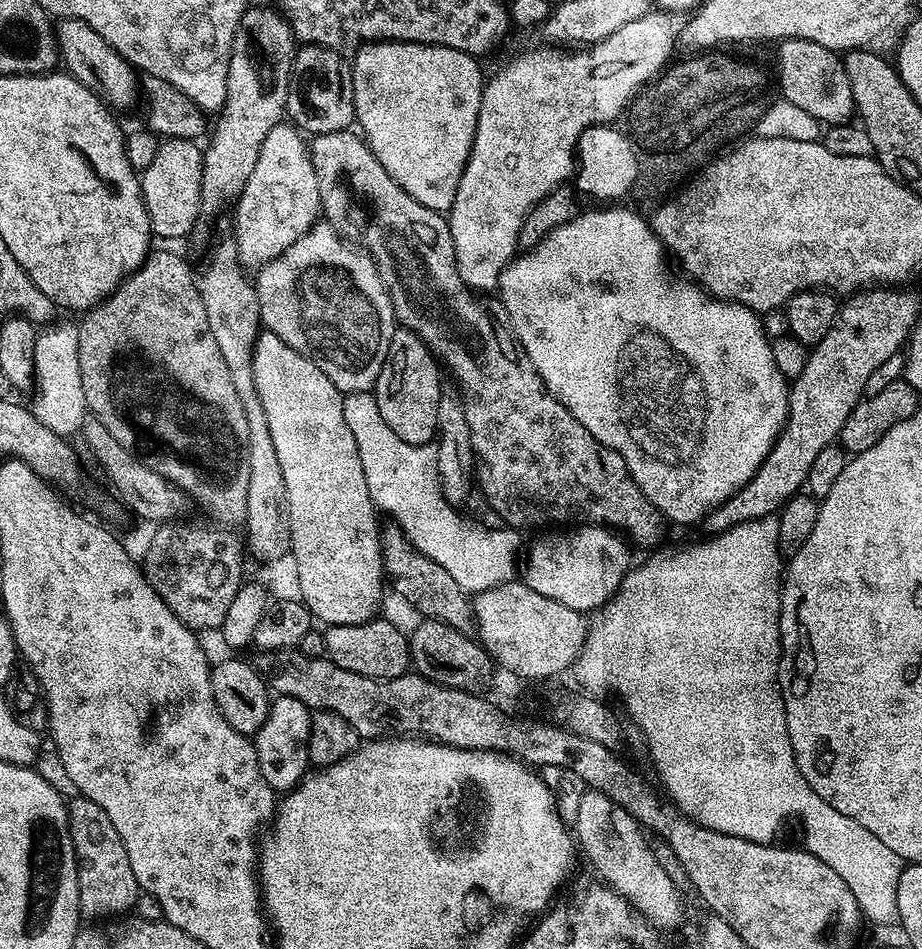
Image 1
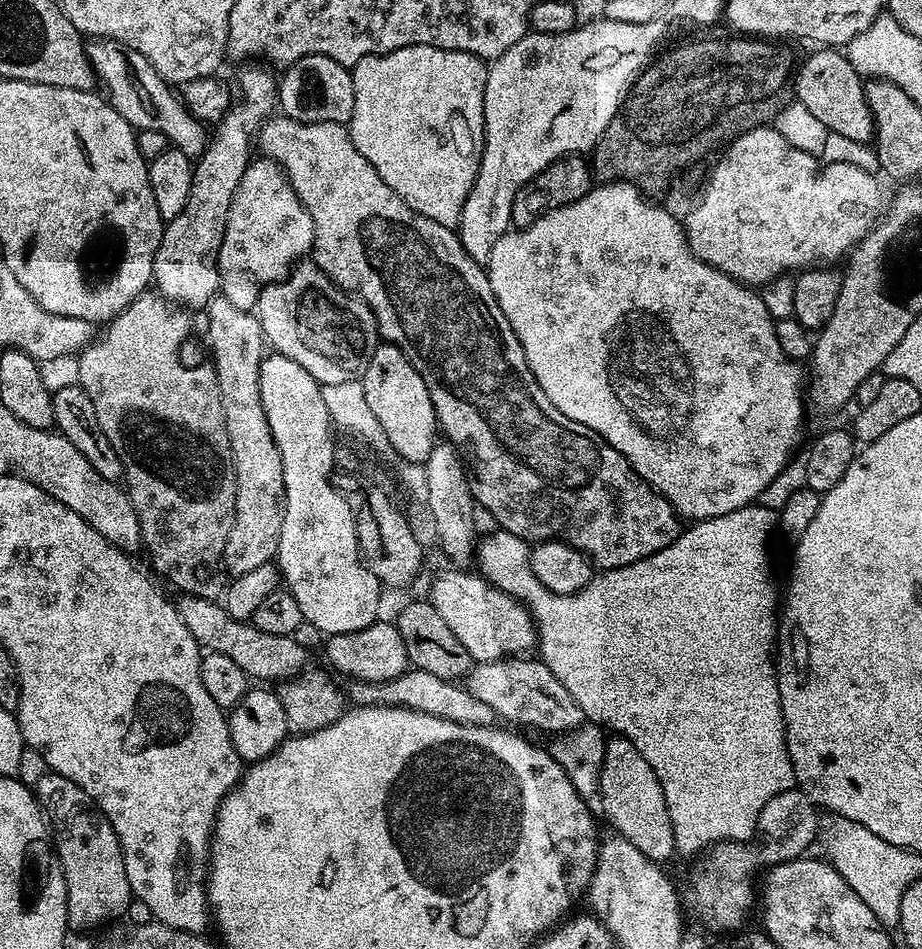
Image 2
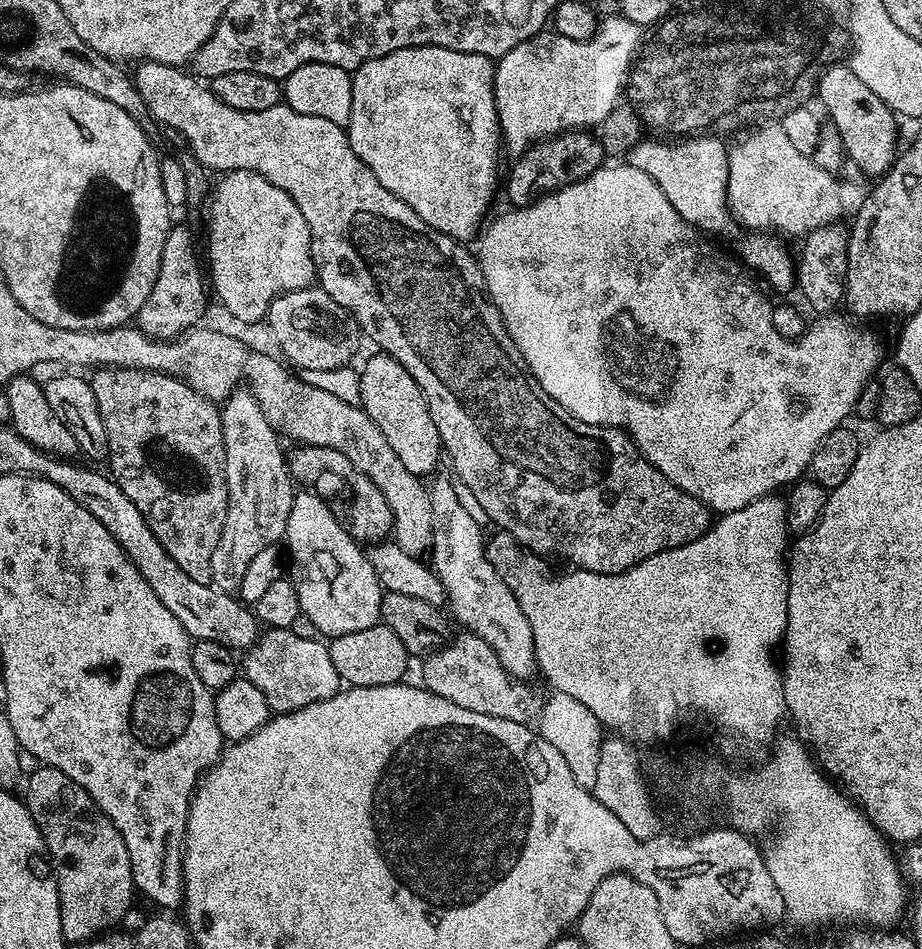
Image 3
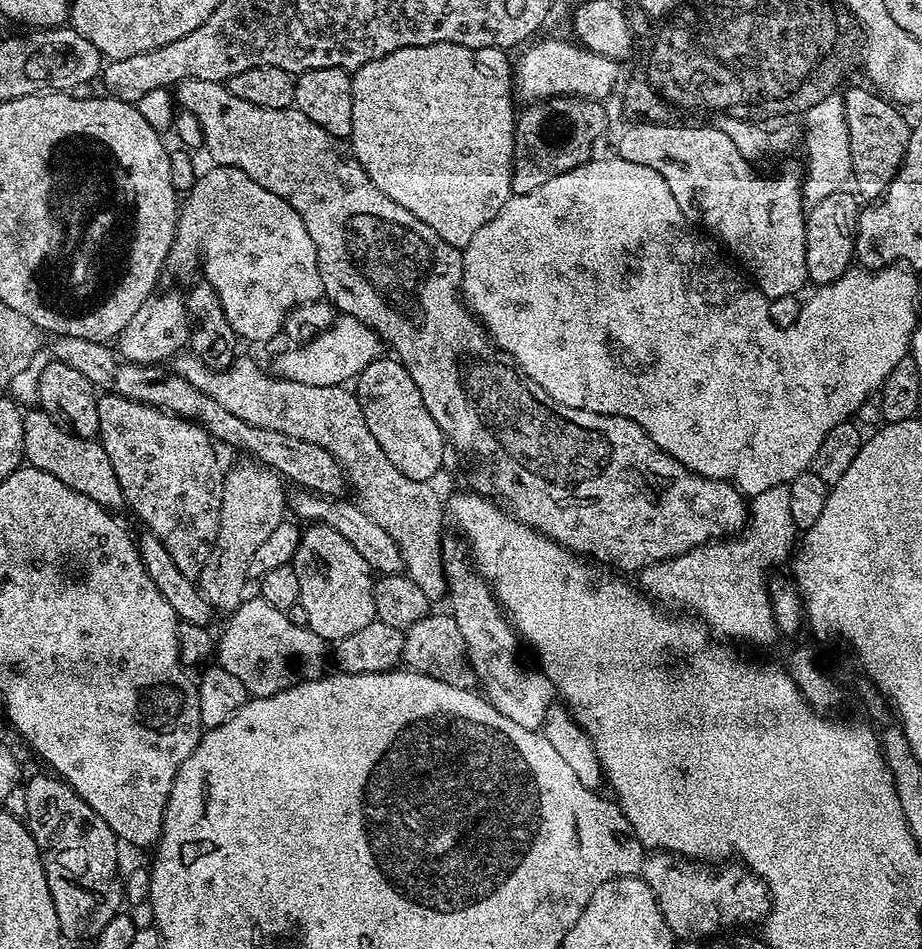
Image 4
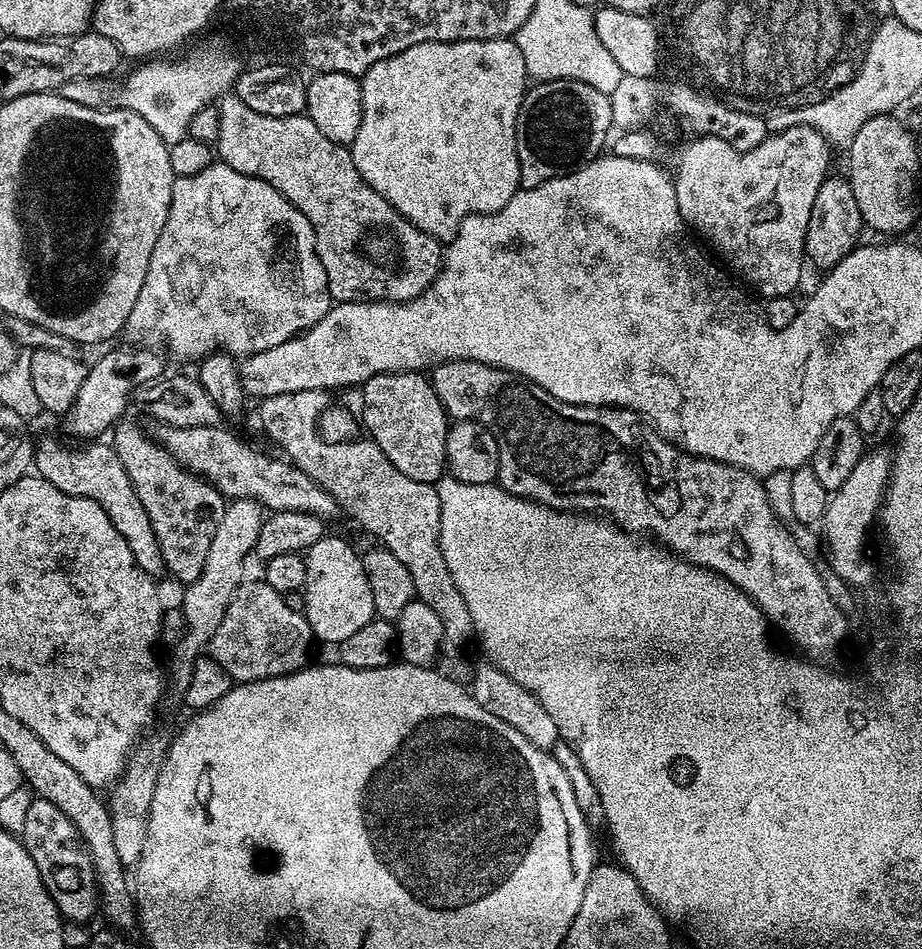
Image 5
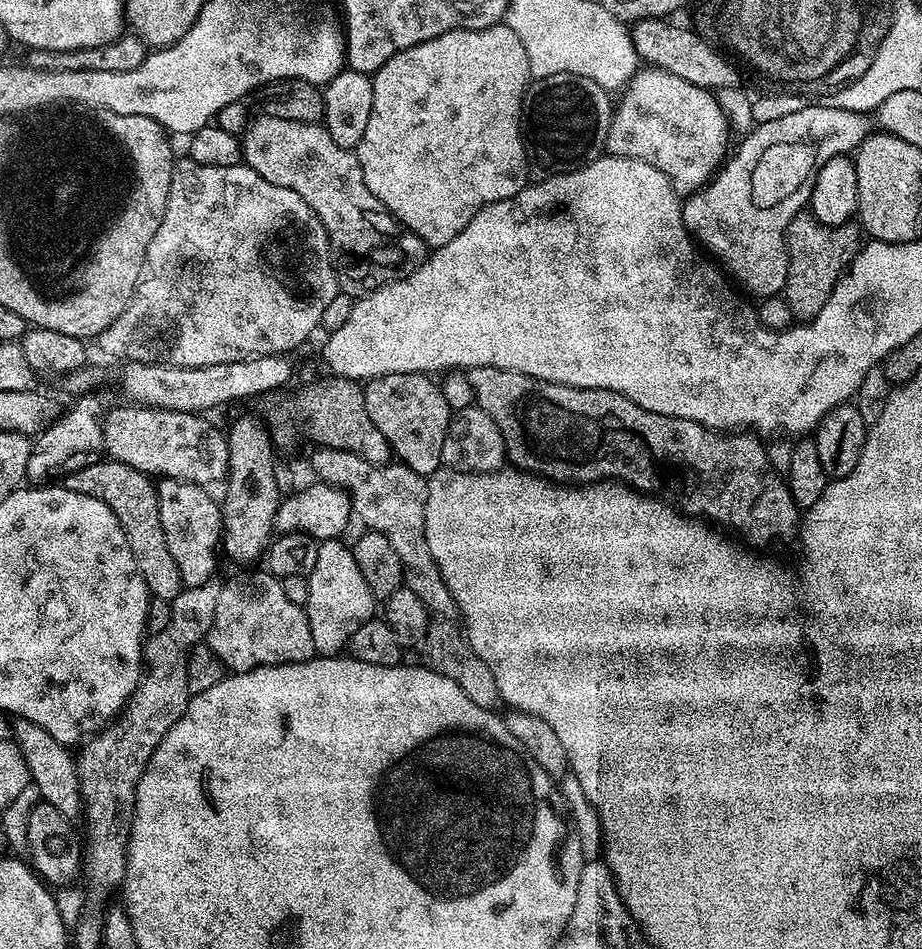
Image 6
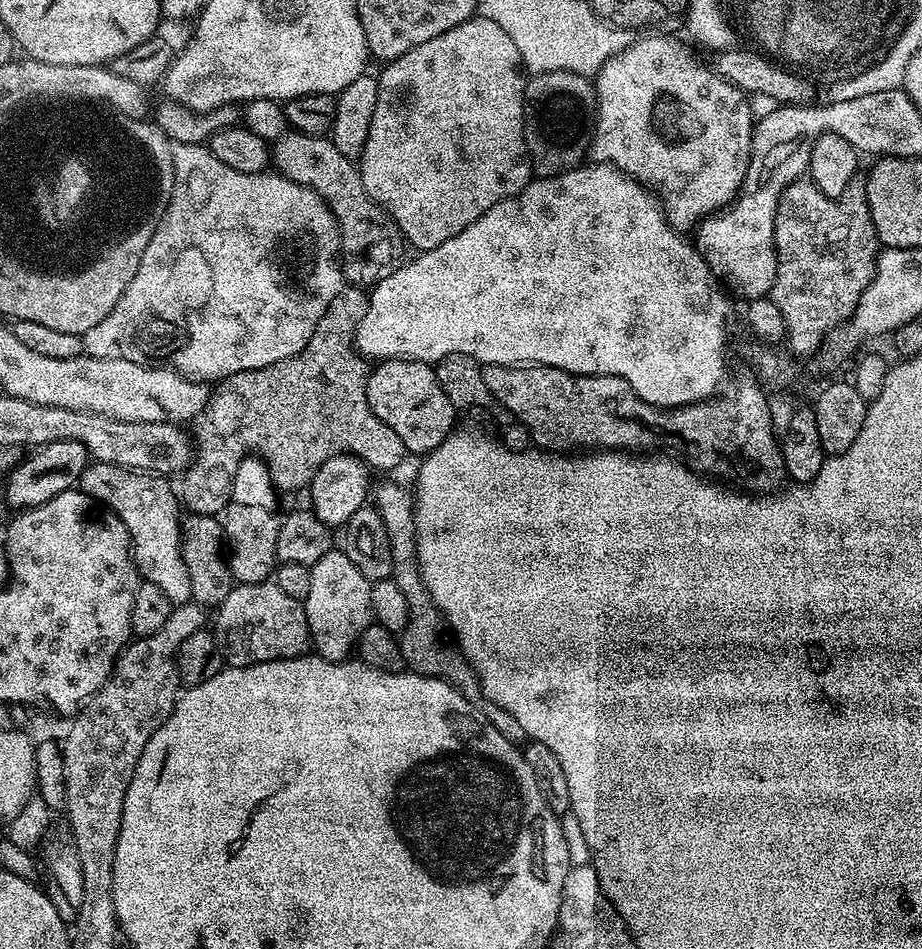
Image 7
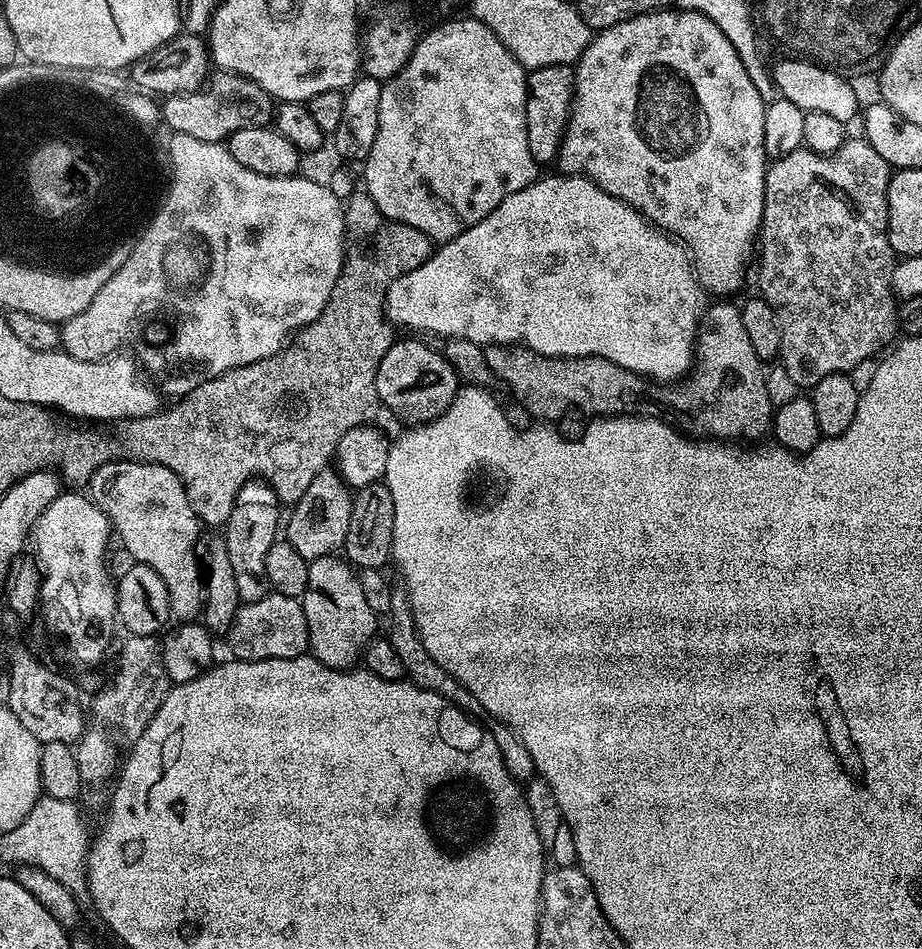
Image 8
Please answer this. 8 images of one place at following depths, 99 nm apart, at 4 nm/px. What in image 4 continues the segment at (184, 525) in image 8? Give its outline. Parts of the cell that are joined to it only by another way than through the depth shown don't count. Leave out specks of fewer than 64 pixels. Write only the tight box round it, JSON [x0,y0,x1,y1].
[23,410,125,510]

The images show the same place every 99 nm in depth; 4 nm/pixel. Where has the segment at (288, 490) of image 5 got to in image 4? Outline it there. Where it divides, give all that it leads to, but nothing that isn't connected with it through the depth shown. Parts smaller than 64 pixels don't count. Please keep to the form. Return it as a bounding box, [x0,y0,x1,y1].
[290,490,404,576]

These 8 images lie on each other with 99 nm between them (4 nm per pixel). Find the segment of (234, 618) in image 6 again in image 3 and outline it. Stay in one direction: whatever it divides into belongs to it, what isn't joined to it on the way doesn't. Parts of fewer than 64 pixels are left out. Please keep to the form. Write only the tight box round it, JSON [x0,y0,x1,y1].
[242,628,342,714]

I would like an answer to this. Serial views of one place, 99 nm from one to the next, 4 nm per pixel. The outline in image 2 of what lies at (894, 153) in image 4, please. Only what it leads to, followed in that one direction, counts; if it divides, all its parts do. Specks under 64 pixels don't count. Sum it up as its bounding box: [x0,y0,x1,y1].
[794,46,876,144]

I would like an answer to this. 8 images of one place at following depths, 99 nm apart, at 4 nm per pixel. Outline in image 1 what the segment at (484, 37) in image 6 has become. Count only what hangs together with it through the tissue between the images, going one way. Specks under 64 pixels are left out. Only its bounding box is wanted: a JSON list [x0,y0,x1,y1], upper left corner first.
[350,40,486,214]

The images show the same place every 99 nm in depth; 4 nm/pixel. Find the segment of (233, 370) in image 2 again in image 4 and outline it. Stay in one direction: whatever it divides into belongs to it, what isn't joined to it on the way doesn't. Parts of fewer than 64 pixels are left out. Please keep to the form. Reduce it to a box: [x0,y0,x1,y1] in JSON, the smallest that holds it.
[198,462,286,614]

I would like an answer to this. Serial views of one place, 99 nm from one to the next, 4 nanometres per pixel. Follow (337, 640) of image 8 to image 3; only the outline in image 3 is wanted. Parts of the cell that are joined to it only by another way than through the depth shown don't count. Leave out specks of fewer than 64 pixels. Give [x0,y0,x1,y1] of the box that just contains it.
[284,490,382,637]

